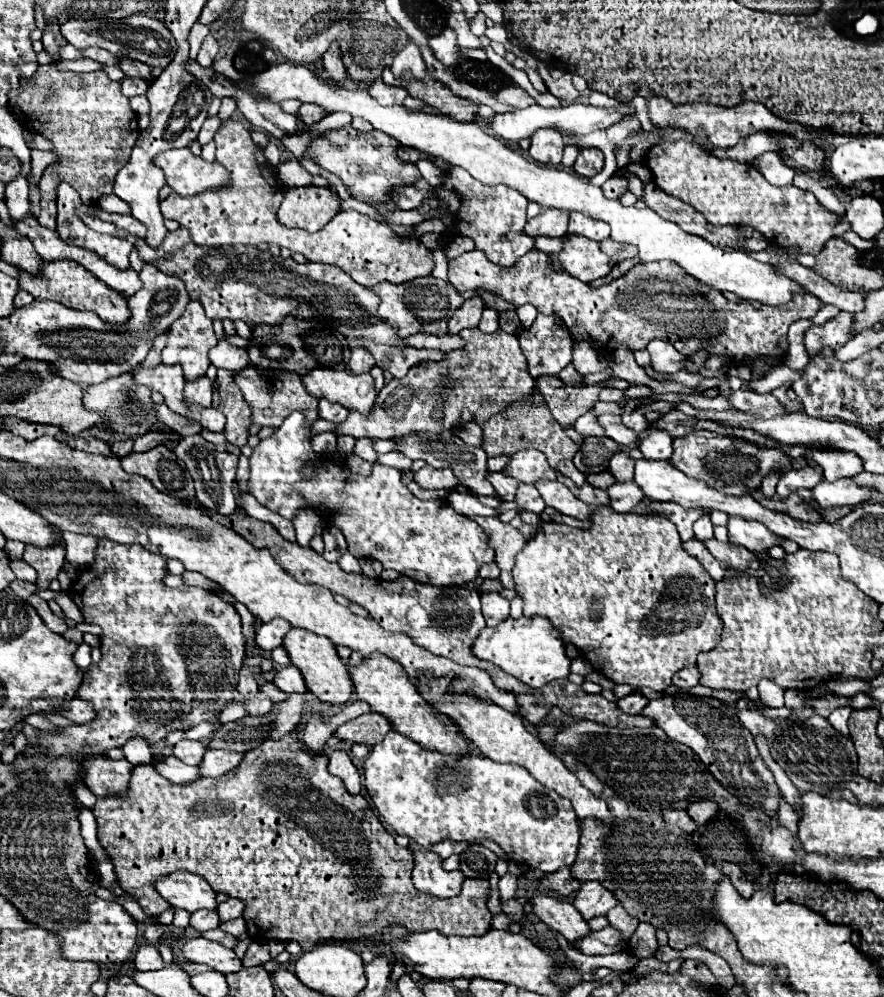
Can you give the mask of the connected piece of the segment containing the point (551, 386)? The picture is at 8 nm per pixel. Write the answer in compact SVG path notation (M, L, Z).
M541 376L537 380L537 390L545 396L545 402L553 414L553 418L561 426L573 426L573 422L591 410L597 402L603 386L579 386L565 384L559 376Z

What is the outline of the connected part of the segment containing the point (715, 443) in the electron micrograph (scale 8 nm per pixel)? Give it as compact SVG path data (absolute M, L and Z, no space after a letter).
M697 430L683 438L675 438L673 456L669 458L669 462L681 472L685 472L687 476L703 480L715 490L721 490L725 494L737 494L737 496L749 494L749 490L759 488L761 480L775 468L775 464L783 470L791 468L789 456L785 456L781 450L775 448L761 450L741 438L727 438L707 430Z

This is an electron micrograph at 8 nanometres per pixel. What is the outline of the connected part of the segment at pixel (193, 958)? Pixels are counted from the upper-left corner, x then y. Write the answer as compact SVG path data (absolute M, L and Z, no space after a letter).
M189 938L185 940L183 954L189 962L207 964L209 968L221 972L221 974L233 974L243 968L241 960L231 948L225 948L217 942L209 942L205 938Z

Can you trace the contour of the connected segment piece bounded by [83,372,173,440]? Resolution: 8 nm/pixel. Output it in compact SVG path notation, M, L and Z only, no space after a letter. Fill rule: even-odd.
M121 374L117 378L109 378L101 384L95 386L83 386L83 404L87 406L85 410L95 410L101 416L99 428L107 428L113 432L123 434L125 438L137 438L147 432L165 432L165 440L171 440L171 430L167 424L163 424L155 410L153 410L153 400L151 400L151 390L147 386L139 386L133 382L133 374Z

